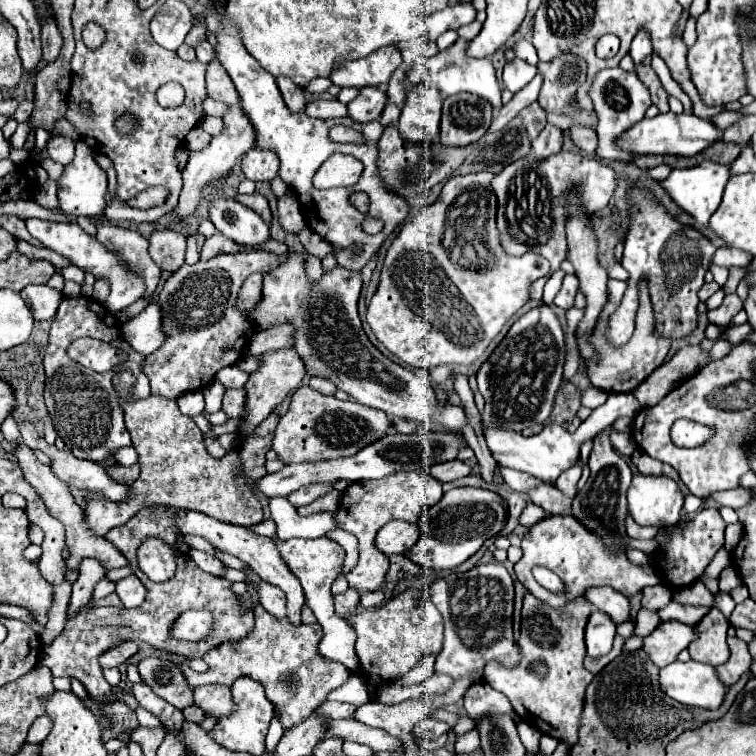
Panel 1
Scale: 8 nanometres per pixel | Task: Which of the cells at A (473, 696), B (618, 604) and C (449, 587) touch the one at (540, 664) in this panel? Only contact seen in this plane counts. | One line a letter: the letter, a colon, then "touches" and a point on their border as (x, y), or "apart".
A: touches (503, 694)
B: touches (590, 601)
C: touches (501, 663)

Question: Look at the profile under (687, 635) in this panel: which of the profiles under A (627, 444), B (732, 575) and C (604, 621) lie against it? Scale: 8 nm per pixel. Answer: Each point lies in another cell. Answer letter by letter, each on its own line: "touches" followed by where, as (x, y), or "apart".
A: apart
B: apart
C: apart

